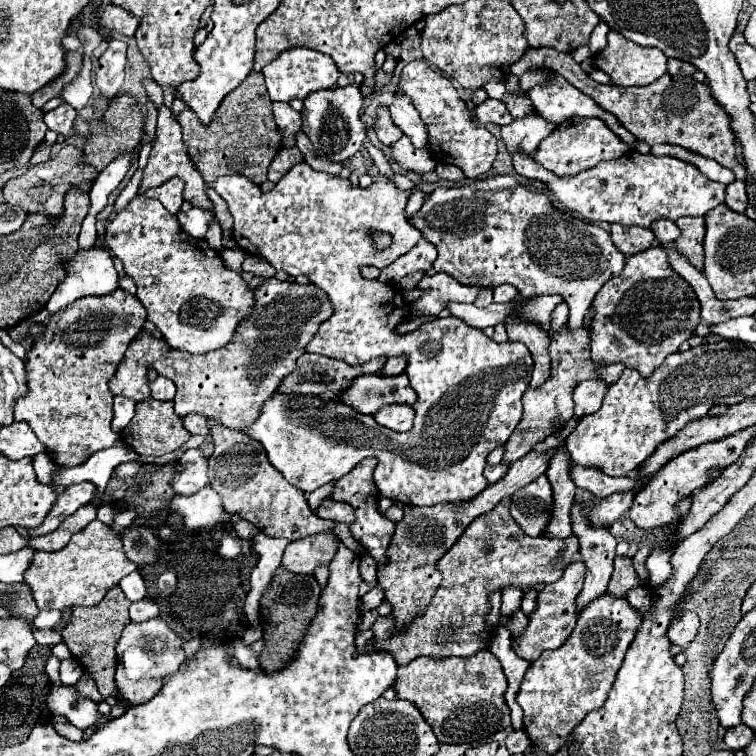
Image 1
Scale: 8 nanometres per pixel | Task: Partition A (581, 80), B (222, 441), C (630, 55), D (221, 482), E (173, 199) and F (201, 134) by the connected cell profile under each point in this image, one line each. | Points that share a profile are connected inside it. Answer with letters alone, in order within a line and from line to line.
A
B D
C
E
F

